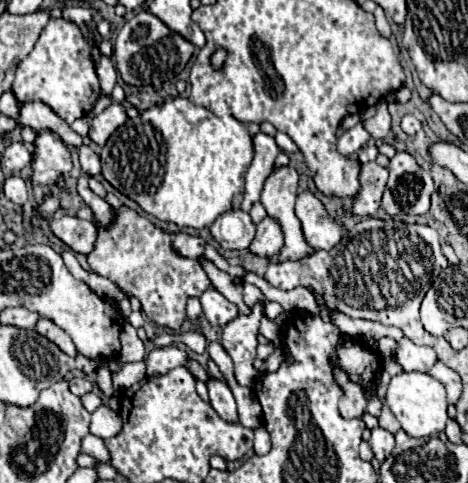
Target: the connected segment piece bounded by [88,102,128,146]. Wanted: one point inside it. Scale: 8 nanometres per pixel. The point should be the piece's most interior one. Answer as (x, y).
(101, 126)

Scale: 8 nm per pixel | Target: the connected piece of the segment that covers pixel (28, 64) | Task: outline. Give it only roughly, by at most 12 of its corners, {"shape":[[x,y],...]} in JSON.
{"shape":[[51,18],[20,62],[18,104],[42,100],[68,124],[100,96],[80,28]]}

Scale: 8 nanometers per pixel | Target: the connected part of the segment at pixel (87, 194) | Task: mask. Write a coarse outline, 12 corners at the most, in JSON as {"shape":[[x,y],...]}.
{"shape":[[86,176],[78,178],[78,194],[92,208],[98,226],[108,228],[112,206],[88,188]]}

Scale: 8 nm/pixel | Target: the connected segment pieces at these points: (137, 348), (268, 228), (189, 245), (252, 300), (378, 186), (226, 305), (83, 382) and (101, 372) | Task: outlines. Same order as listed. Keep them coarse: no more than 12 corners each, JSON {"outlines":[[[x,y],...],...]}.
{"outlines":[[[130,324],[122,326],[120,362],[140,362],[144,344]],[[266,216],[256,226],[250,252],[276,256],[284,246],[278,220]],[[176,234],[172,248],[178,256],[198,258],[206,242],[200,236]],[[244,284],[244,304],[252,306],[264,294],[252,284]],[[362,164],[354,214],[372,216],[387,188],[388,169]],[[216,288],[202,296],[204,316],[212,326],[226,326],[238,316],[238,306]],[[72,378],[70,390],[76,396],[94,392],[94,384],[88,378]],[[97,370],[96,385],[107,396],[114,396],[111,373]]]}

